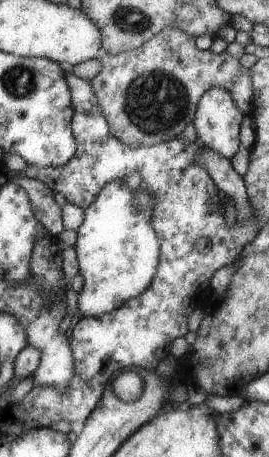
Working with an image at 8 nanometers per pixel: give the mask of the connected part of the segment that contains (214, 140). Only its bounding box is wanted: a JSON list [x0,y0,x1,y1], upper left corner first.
[193,87,244,161]

